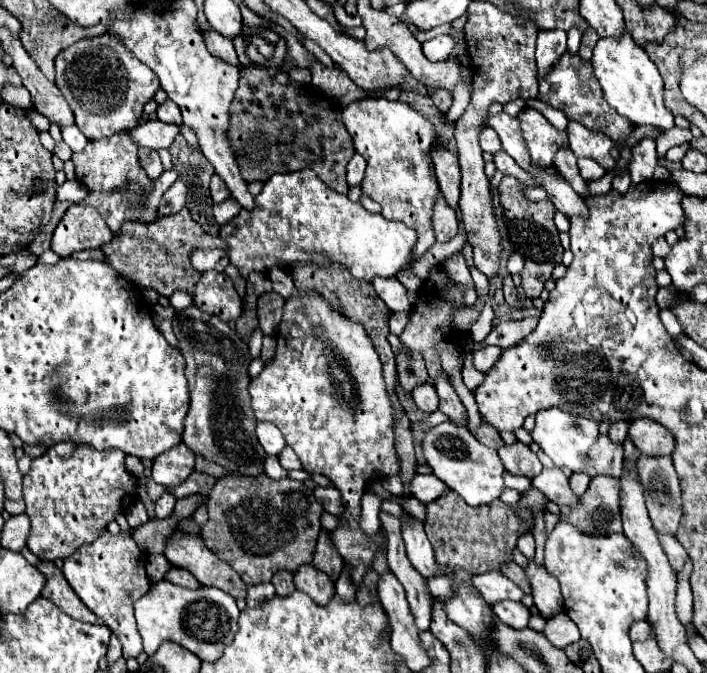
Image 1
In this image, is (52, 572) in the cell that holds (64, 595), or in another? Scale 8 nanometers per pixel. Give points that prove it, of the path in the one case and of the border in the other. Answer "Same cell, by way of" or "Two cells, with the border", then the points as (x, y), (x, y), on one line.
Same cell, by way of (65, 593)

